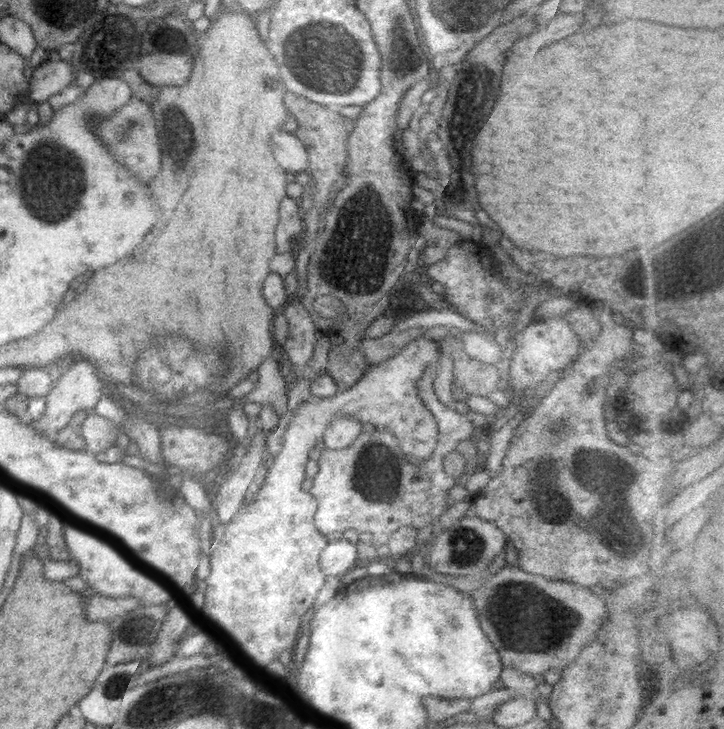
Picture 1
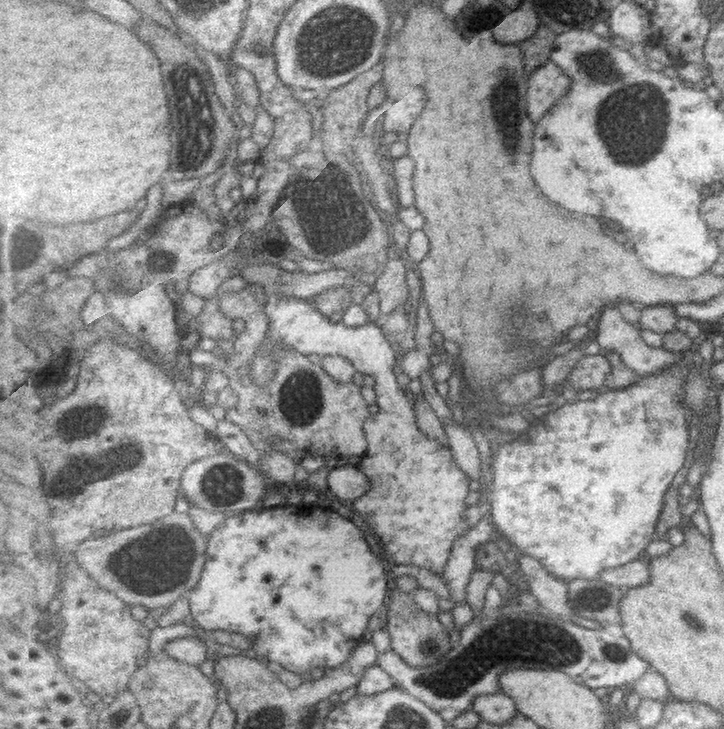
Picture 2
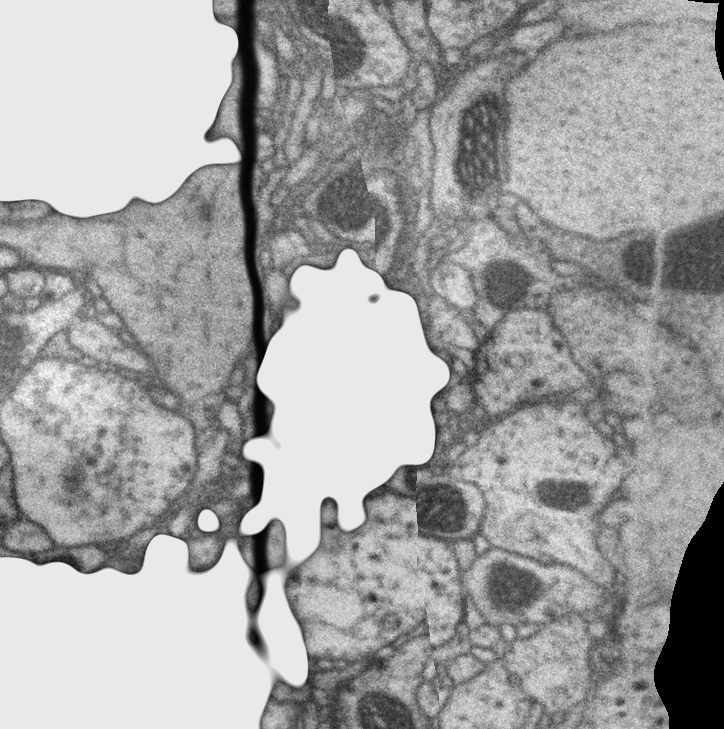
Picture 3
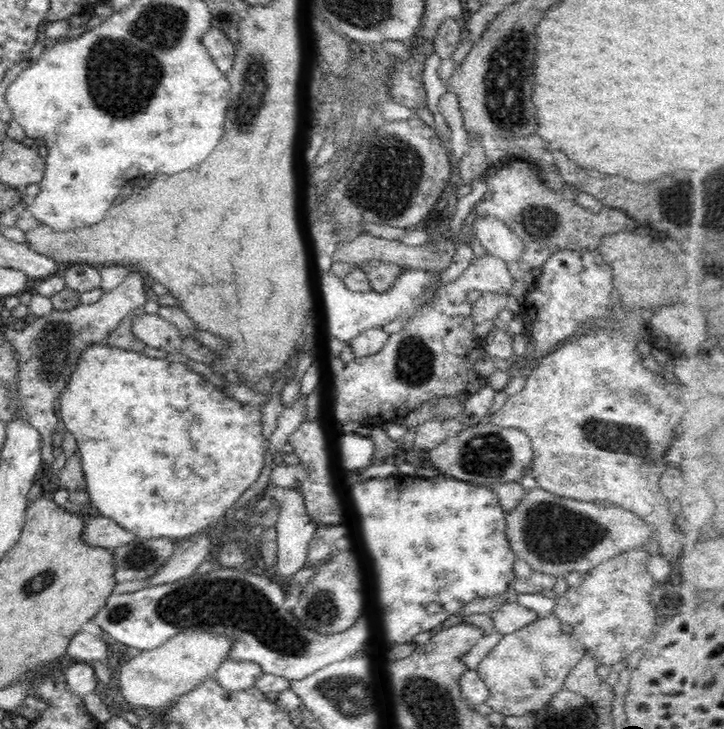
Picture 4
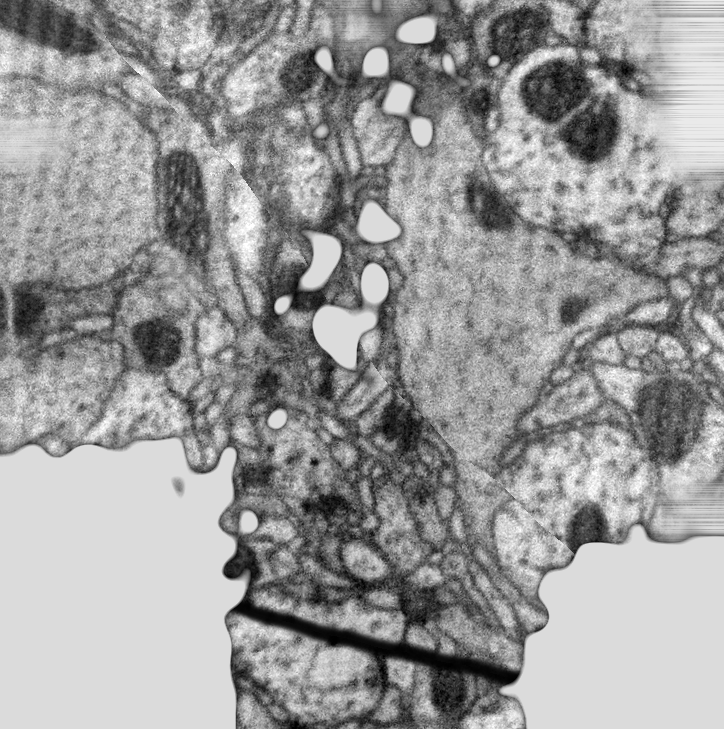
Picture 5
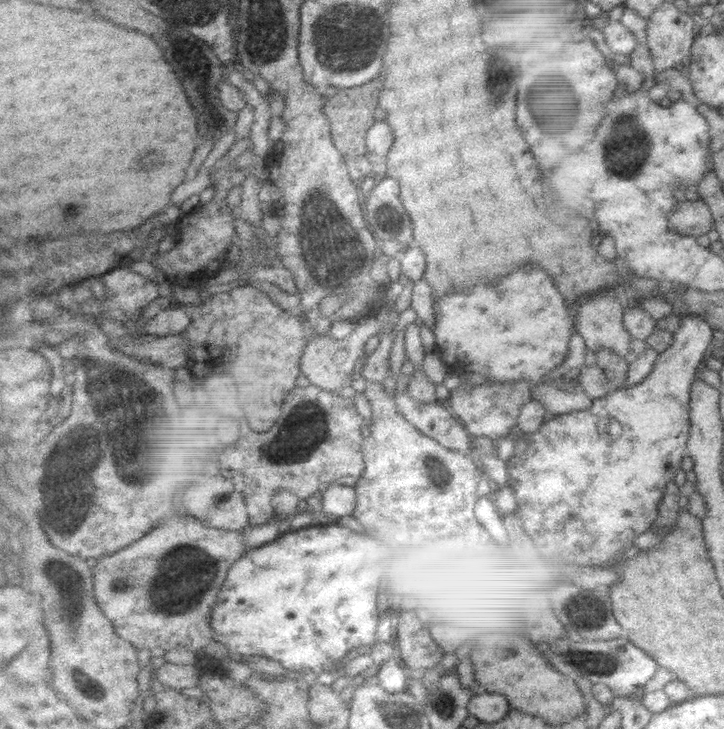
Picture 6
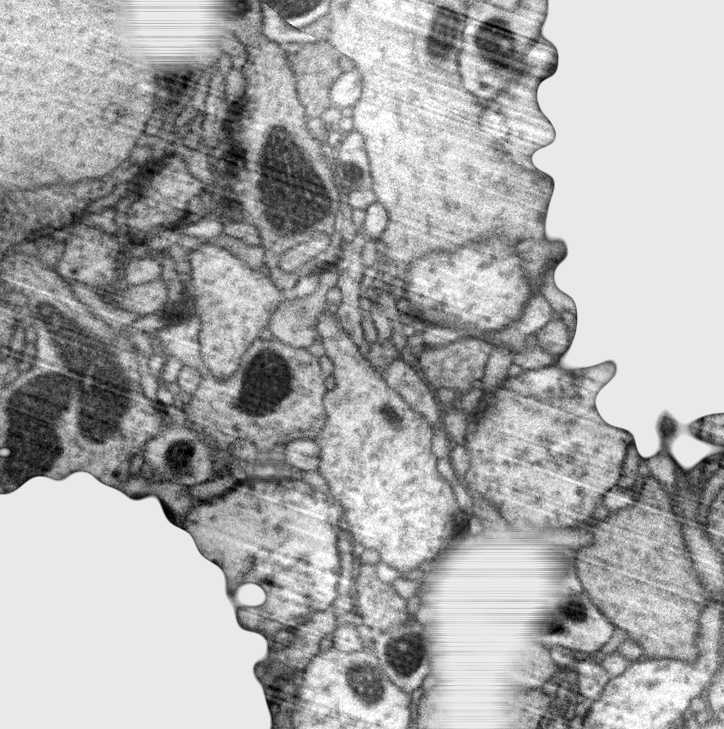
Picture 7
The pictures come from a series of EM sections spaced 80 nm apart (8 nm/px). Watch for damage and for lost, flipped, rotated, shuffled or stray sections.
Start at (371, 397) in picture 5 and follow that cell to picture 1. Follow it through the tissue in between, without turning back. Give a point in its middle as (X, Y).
(263, 579)

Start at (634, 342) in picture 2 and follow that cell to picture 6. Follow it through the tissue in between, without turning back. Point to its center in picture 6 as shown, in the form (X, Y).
(600, 320)

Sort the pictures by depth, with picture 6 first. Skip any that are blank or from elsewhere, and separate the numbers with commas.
6, 7, 1, 2, 4, 3, 5

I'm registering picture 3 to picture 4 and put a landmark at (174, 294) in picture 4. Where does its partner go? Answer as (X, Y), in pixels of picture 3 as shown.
(119, 302)

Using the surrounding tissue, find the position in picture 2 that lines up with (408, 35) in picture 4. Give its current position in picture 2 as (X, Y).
(281, 82)

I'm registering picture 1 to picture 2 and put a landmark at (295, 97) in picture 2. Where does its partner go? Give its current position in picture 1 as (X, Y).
(367, 114)

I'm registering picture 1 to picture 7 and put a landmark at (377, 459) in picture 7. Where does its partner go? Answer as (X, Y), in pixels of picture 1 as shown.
(265, 570)

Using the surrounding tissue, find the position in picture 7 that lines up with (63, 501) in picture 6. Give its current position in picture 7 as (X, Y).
(23, 452)

